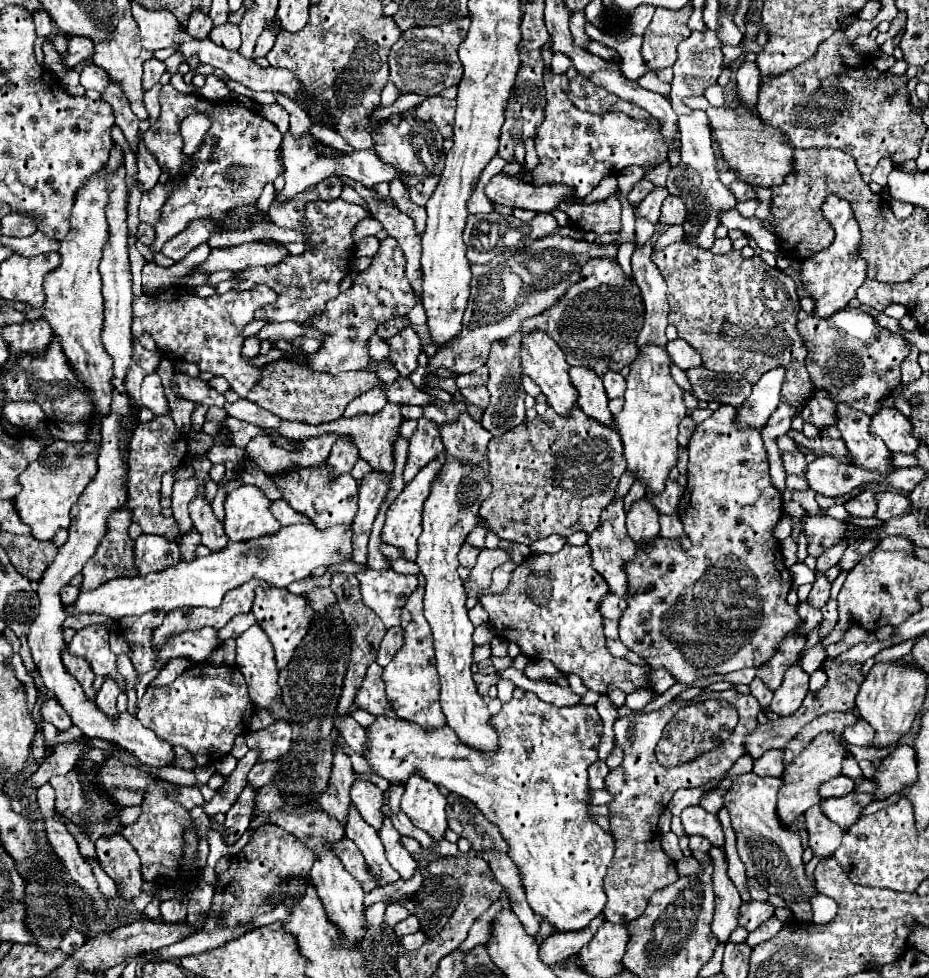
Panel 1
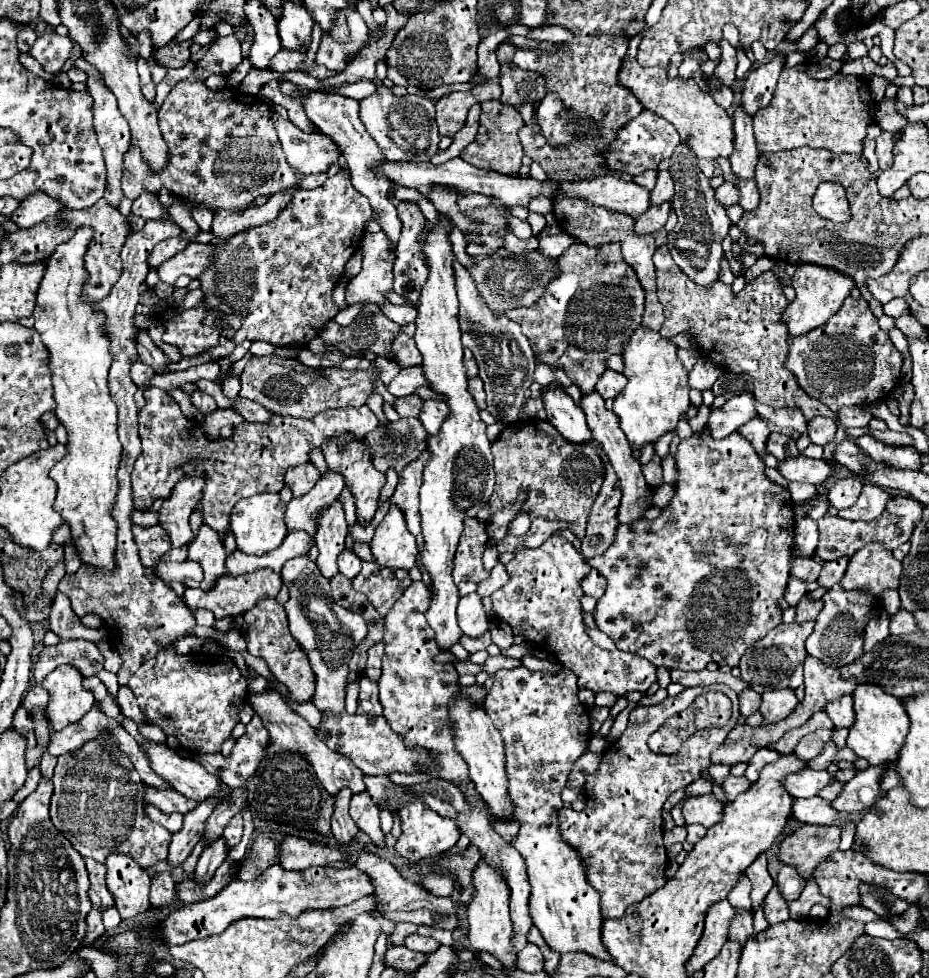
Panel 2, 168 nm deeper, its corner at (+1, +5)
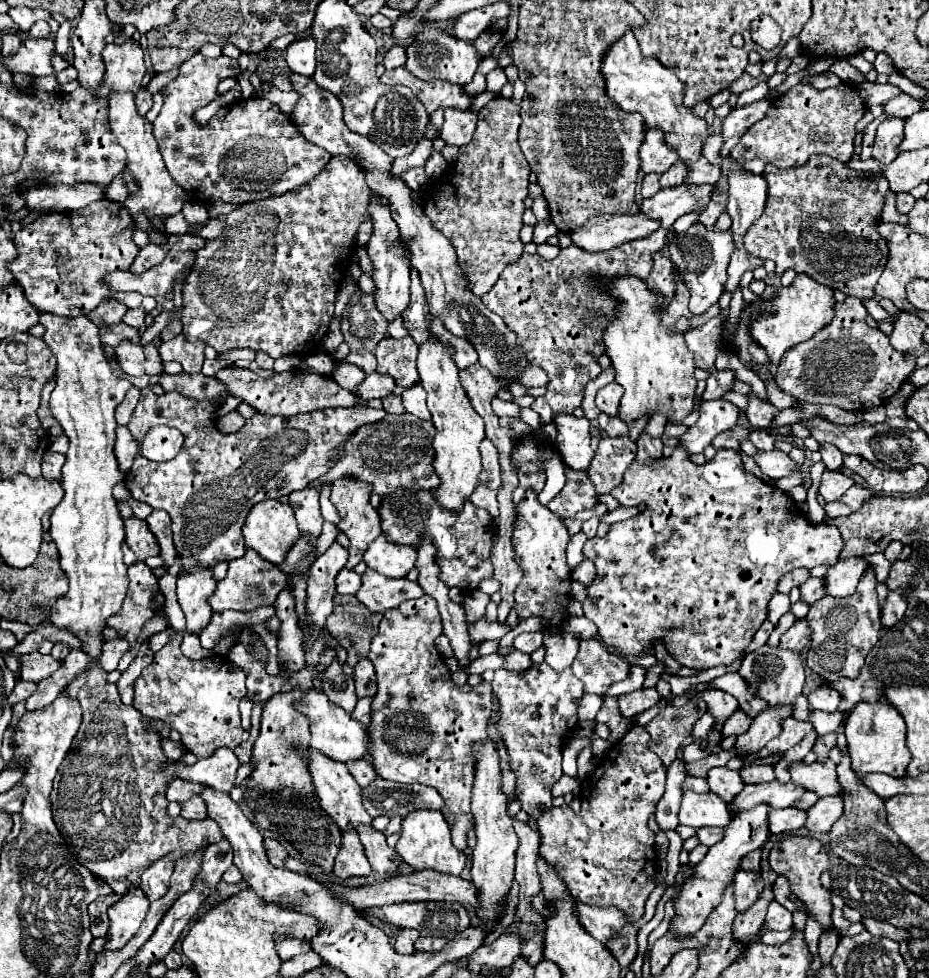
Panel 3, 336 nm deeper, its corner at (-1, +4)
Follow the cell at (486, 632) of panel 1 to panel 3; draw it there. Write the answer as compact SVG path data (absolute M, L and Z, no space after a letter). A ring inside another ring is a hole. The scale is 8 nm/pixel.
M478 589L466 595L466 599L464 599L462 607L464 607L464 613L466 613L466 621L468 621L470 625L472 625L472 623L476 623L476 621L480 621L480 619L484 617L488 601L490 601L490 597L488 597L488 595L484 595L484 593L482 593L482 591L478 591Z

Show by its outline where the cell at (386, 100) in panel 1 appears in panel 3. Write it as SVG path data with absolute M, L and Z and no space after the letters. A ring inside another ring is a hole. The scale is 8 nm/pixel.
M394 45L388 49L388 53L384 55L384 67L386 69L394 69L394 67L400 67L406 63L406 51L402 45Z

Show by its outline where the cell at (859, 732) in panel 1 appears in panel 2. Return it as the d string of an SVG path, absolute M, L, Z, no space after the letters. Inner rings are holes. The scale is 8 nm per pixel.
M842 696L838 700L832 700L824 706L824 712L834 722L836 728L848 728L852 726L852 696Z

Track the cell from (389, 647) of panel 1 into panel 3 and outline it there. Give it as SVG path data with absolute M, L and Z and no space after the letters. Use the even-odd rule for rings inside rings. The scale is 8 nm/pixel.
M360 659L358 665L354 667L354 681L356 681L356 693L358 697L366 697L366 695L374 695L376 693L376 671L374 671L374 663L370 663L370 659Z

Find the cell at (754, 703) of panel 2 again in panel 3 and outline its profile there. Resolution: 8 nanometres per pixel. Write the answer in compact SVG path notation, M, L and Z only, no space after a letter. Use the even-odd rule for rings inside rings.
M738 709L738 711L734 711L734 715L724 723L722 735L724 735L724 737L728 737L728 735L742 735L742 733L748 731L750 723L752 723L752 719L750 719L746 713L742 713L742 709Z

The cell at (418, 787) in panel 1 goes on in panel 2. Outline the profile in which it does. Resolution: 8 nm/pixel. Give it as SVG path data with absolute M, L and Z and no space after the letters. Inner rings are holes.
M414 800L412 804L404 806L398 812L398 816L402 820L402 834L394 848L402 858L406 858L410 862L420 862L424 858L440 856L446 850L454 848L454 844L460 838L460 832L456 830L456 822L452 818L446 818L446 816L440 816L440 814L428 810L428 806L424 806L424 802L420 802L420 800Z

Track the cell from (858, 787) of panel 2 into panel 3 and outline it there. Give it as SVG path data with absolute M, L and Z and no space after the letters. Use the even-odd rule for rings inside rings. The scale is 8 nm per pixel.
M828 795L818 799L818 803L814 807L808 809L808 821L806 821L806 829L814 835L814 833L828 833L832 829L832 825L840 819L844 811L844 799L842 795Z

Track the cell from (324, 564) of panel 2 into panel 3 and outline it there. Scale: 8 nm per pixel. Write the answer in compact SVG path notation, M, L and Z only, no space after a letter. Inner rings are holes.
M334 541L324 555L316 557L312 565L308 577L308 599L306 599L306 609L310 613L310 621L314 623L314 627L310 629L312 641L318 637L320 629L326 623L326 617L332 611L332 597L336 593L334 577L346 565L346 559L348 559L348 549L342 547L338 541Z

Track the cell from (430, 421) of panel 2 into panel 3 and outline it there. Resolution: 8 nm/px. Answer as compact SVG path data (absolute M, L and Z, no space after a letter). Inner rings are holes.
M416 383L414 387L410 387L402 393L402 403L404 403L404 409L408 413L416 415L418 419L430 421L430 411L426 407L426 391L420 383Z

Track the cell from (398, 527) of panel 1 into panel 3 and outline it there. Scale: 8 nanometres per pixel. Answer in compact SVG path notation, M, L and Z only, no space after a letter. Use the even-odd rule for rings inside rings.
M380 535L366 549L364 561L384 577L406 577L416 563L416 547L390 543L386 535Z

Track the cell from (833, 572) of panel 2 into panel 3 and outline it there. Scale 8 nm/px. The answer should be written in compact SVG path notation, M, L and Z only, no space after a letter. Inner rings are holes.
M810 577L804 585L800 585L800 593L802 593L802 601L812 605L814 601L818 601L826 595L826 587L820 577Z

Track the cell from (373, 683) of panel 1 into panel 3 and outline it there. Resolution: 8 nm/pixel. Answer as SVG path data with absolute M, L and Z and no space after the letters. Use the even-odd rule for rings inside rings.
M362 697L362 699L358 699L352 717L354 717L356 721L360 721L362 725L368 727L368 725L370 725L370 719L372 719L372 697Z

